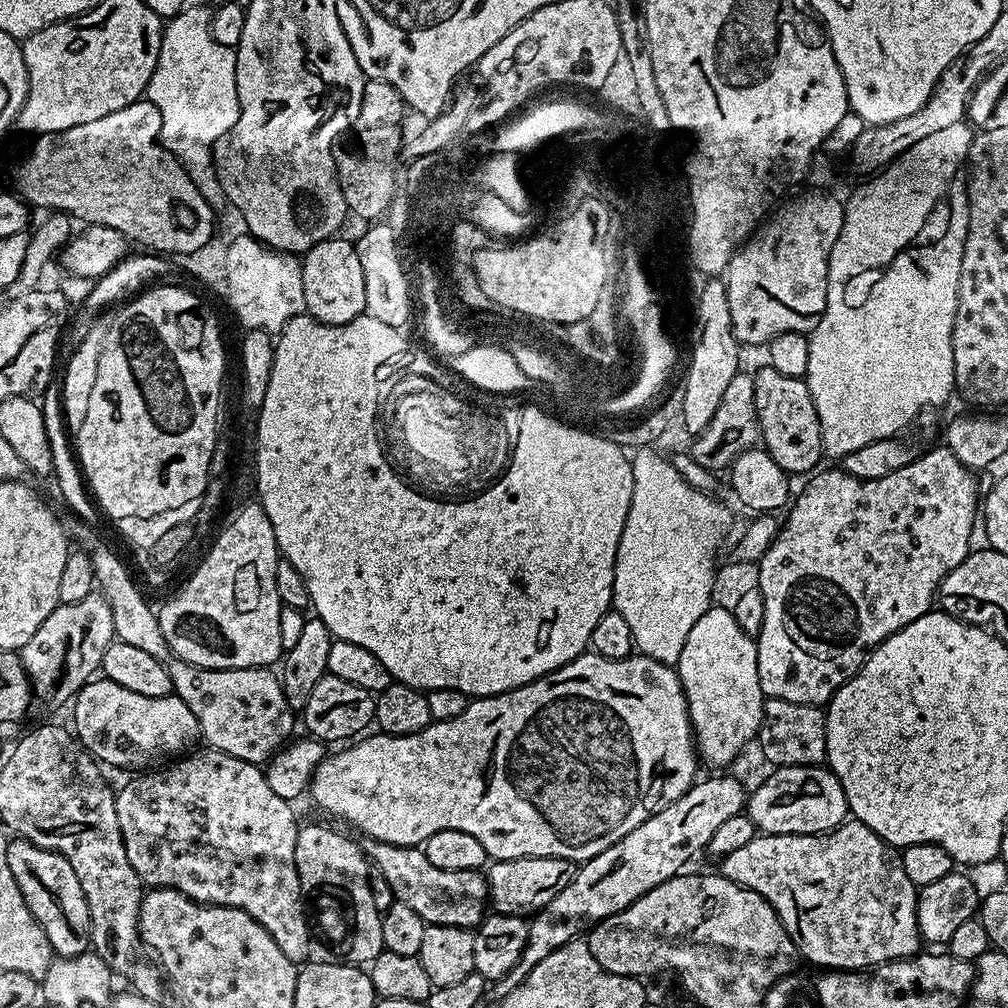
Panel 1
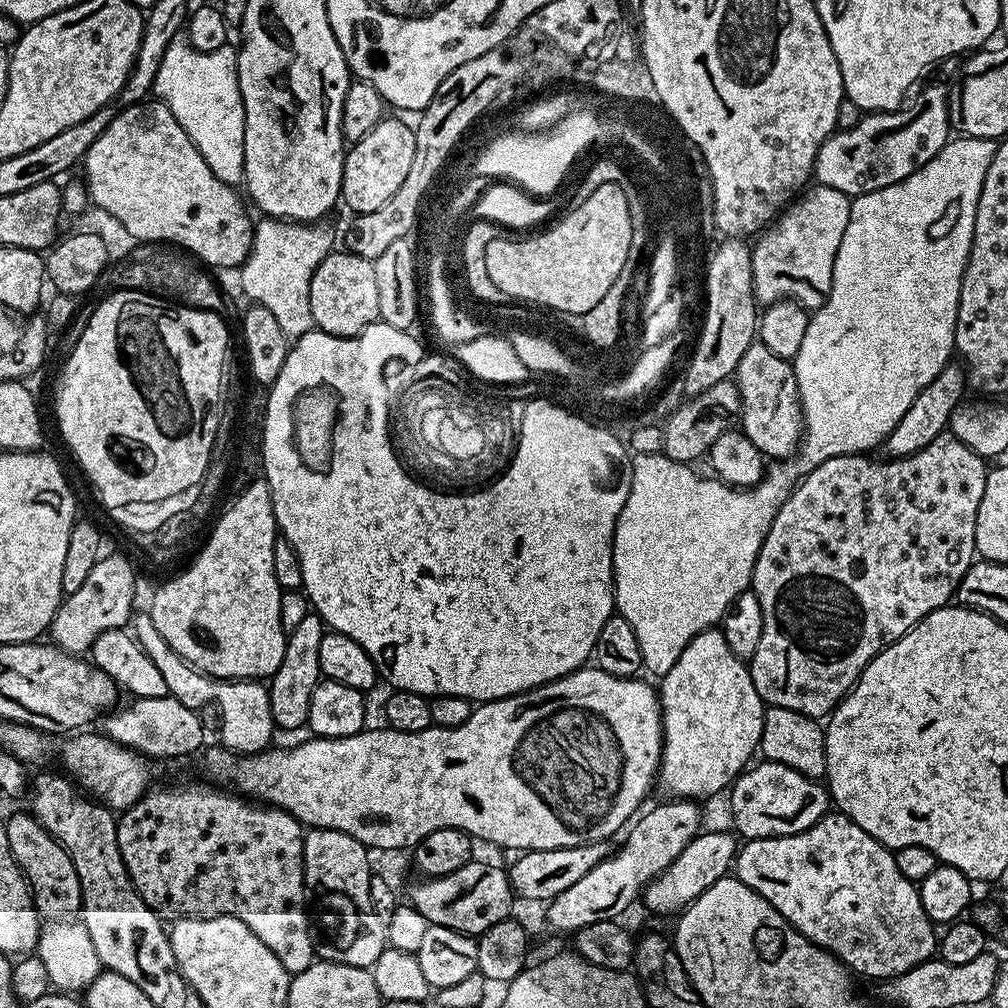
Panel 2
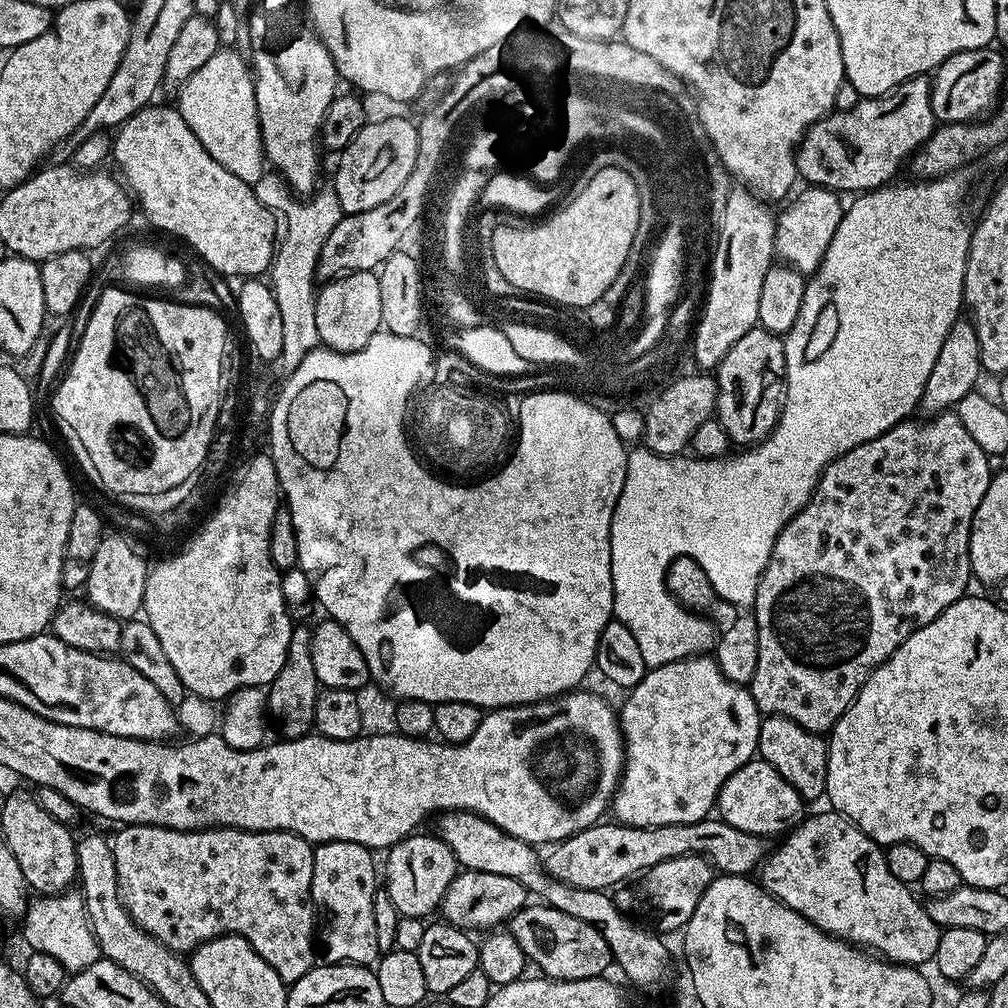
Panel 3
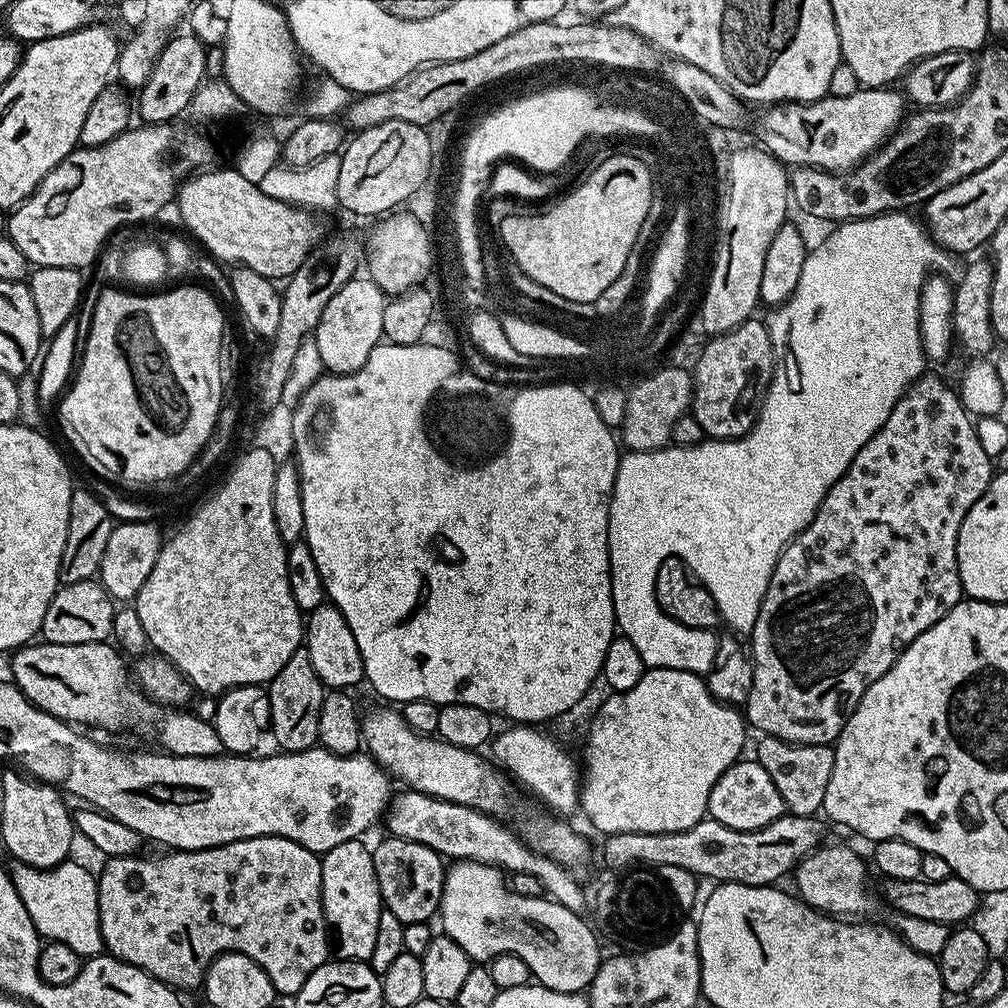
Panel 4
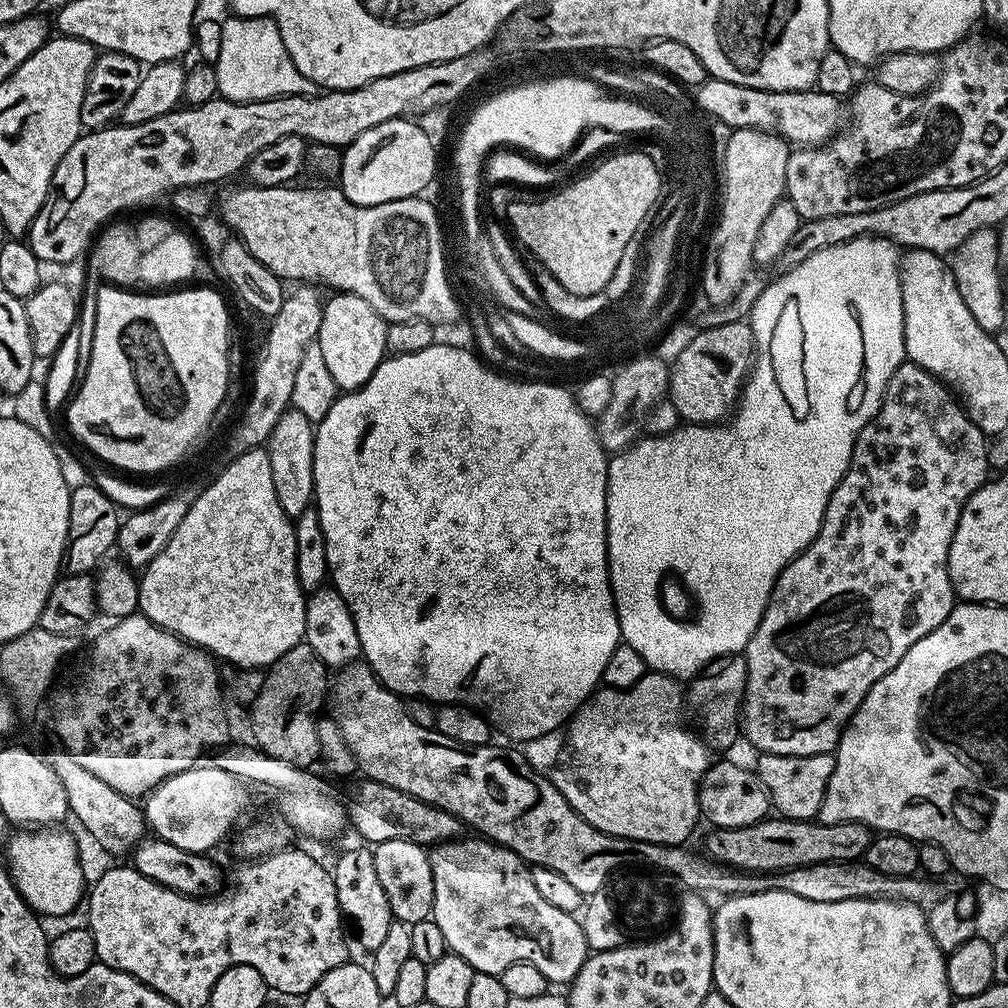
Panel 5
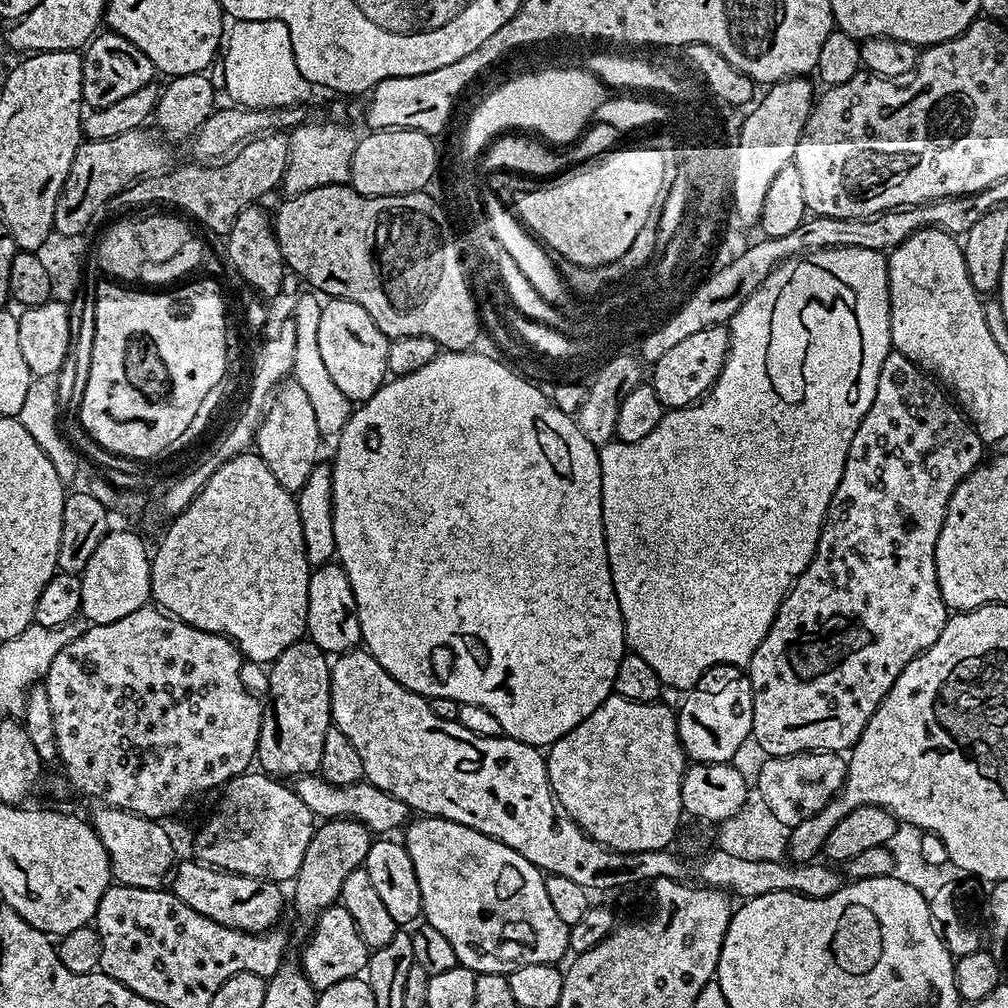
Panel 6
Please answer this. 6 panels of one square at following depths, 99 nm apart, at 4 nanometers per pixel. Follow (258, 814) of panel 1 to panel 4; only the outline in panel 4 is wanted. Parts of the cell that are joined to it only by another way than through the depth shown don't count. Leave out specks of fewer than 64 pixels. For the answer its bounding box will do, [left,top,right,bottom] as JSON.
[95,836,330,998]

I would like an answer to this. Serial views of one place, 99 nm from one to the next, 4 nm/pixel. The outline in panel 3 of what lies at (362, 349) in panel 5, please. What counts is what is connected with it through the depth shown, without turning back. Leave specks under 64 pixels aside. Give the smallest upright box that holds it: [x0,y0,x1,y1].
[316,271,382,352]

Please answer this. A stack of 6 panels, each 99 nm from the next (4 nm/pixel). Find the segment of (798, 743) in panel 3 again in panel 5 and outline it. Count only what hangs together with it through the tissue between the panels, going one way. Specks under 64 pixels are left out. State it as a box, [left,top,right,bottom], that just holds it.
[754,752,836,820]

